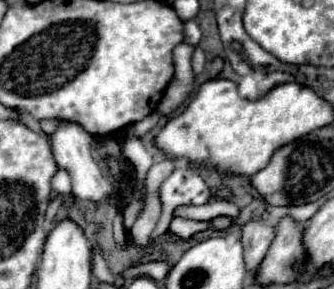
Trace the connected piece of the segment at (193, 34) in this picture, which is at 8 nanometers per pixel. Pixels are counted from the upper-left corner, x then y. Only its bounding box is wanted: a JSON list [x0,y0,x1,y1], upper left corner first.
[185,20,201,44]

